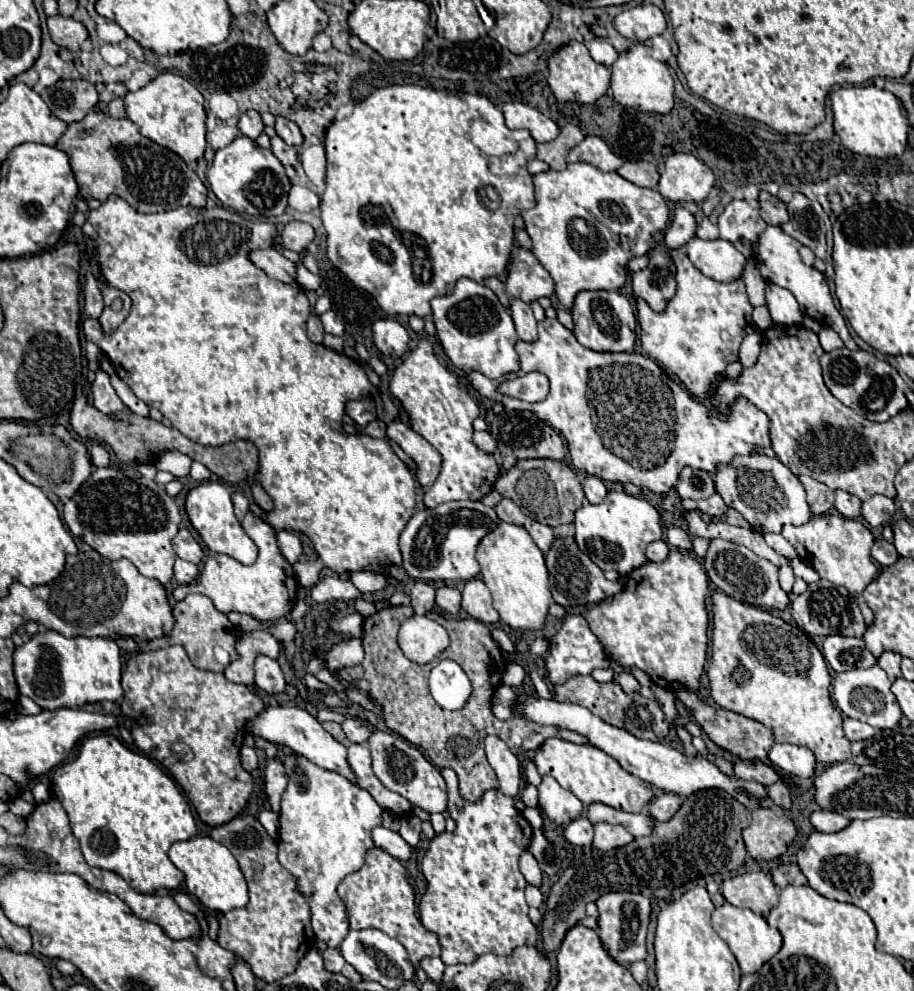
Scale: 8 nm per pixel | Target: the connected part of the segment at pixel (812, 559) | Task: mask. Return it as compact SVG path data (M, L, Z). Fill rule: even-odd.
M819 515L813 517L805 525L785 525L781 535L797 549L799 557L813 565L815 571L821 575L821 579L827 579L835 585L843 585L859 603L865 623L873 625L873 613L865 605L863 591L865 587L877 577L879 569L875 563L871 563L871 547L875 543L871 531L857 519L845 519L841 515Z

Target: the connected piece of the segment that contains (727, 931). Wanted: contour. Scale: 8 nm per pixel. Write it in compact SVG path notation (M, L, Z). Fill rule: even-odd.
M725 903L725 905L721 905L713 911L711 925L717 931L717 935L729 945L729 949L737 957L739 967L745 975L761 969L761 965L767 963L783 945L781 933L777 929L769 927L767 921L761 915L757 915L757 913L753 913L751 909L745 909L745 907L735 907L731 903Z

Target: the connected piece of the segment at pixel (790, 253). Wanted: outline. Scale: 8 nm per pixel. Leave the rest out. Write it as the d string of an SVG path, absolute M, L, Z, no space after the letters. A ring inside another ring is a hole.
M767 227L763 233L761 233L761 239L757 243L757 255L755 255L755 261L761 269L761 275L767 283L777 283L785 289L789 289L795 299L799 301L803 313L811 319L817 319L821 325L827 325L831 329L835 329L839 333L839 337L843 339L845 347L855 351L857 345L853 341L853 337L849 335L849 329L841 317L841 313L837 311L835 303L833 303L833 297L831 297L831 291L829 291L829 285L825 281L825 275L819 273L815 267L807 267L801 257L799 257L799 241L795 241L791 235L783 233L781 227Z

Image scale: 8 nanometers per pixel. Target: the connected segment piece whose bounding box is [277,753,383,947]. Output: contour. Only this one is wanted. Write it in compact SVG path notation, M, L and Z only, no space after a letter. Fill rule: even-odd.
M289 753L285 757L285 769L289 777L289 785L281 799L281 813L279 813L279 861L281 865L293 873L299 881L299 891L311 895L311 923L317 939L323 939L329 947L339 947L339 943L349 933L349 915L343 899L337 895L337 885L343 881L345 875L359 871L365 865L367 853L375 847L371 829L383 823L383 809L379 803L359 787L357 783L349 781L347 777L323 769L309 761L303 755Z

